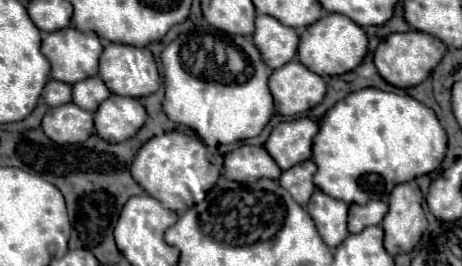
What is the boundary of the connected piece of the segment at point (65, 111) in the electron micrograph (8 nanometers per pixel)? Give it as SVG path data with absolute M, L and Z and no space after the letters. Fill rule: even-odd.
M65 103L61 107L49 109L41 127L45 135L59 145L83 143L95 131L93 113L79 109L75 103Z

